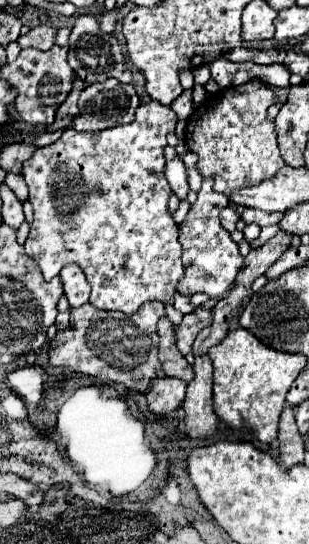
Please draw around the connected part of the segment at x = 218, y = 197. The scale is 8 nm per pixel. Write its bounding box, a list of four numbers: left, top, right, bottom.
[177,179,243,299]

